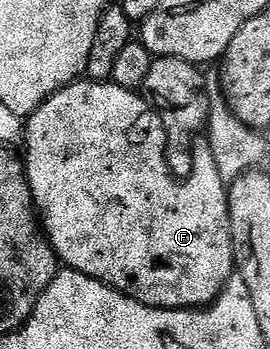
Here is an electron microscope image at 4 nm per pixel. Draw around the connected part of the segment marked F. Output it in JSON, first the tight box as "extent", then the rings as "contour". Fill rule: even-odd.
{"extent":[23,78,235,310],"contour":[[[78,78],[67,88],[61,88],[55,96],[49,96],[33,111],[31,119],[24,125],[23,163],[25,177],[33,191],[33,203],[39,213],[43,231],[57,253],[58,261],[66,269],[82,272],[139,302],[152,308],[187,308],[190,310],[208,306],[217,299],[217,295],[225,288],[225,282],[235,272],[233,259],[233,235],[227,223],[227,188],[219,182],[217,164],[211,159],[208,151],[201,150],[193,156],[193,169],[189,172],[185,184],[176,184],[169,177],[169,164],[161,160],[161,136],[163,125],[156,119],[152,111],[147,110],[144,103],[137,104],[136,95],[130,89],[116,86],[99,86],[98,81]]]}

